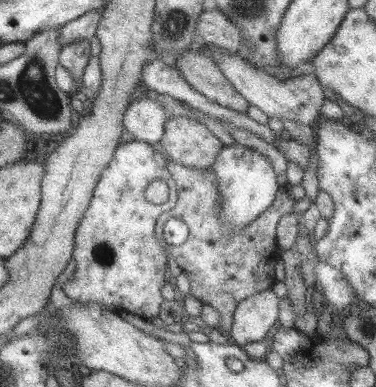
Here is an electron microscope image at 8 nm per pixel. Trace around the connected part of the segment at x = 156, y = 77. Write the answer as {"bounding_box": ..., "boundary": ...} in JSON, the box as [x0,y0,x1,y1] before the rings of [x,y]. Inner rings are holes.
{"bounding_box":[143,57,278,144],"boundary":[[[153,57],[149,62],[143,66],[143,84],[145,87],[149,87],[151,91],[159,93],[159,95],[171,96],[172,99],[178,100],[184,104],[191,106],[192,109],[195,109],[202,114],[206,114],[210,118],[219,120],[221,122],[229,122],[231,126],[235,128],[241,128],[246,130],[248,133],[255,135],[257,138],[265,141],[267,144],[275,144],[275,138],[278,136],[275,135],[268,125],[261,125],[253,119],[249,119],[247,114],[237,113],[237,111],[231,111],[231,109],[226,109],[208,101],[205,96],[200,95],[197,91],[191,90],[191,87],[188,86],[188,83],[181,77],[181,74],[171,66],[169,62],[166,62],[157,57]]]}

